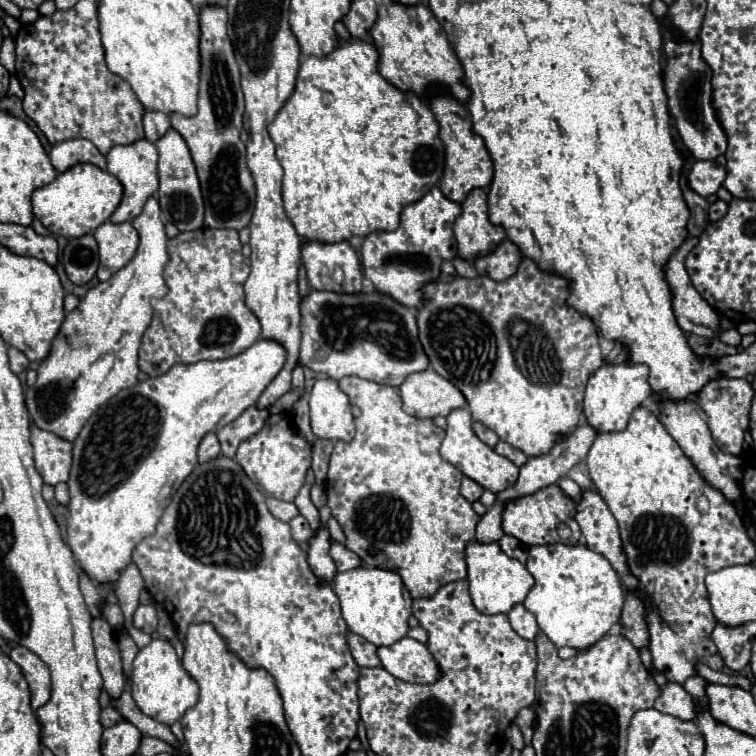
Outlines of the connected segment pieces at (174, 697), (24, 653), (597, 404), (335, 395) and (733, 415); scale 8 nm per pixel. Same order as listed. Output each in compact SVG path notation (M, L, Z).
M153 639L147 647L139 649L135 661L133 661L133 699L137 703L137 707L161 721L161 723L175 723L181 719L181 715L193 707L197 703L197 693L199 687L195 683L195 679L191 679L191 675L187 675L181 659L177 657L173 645L167 639Z
M13 647L9 653L11 661L15 661L27 683L29 683L29 691L31 691L31 707L33 711L39 709L41 705L45 705L51 697L51 679L49 679L49 667L27 647Z
M623 361L619 365L613 363L603 363L587 381L585 387L585 401L583 401L583 411L591 427L595 427L601 433L609 431L623 431L627 427L627 421L633 413L635 407L639 407L649 395L649 367L643 363L629 363Z
M337 379L315 381L309 393L311 429L321 439L349 441L355 433L349 397L341 391Z
M719 377L719 379L711 379L707 385L701 387L701 391L697 393L697 403L703 409L703 413L707 415L707 425L709 431L717 443L717 447L723 453L729 455L741 455L741 447L743 447L743 437L749 425L749 411L751 411L751 399L753 399L753 389L747 383L747 379L727 379L727 377Z

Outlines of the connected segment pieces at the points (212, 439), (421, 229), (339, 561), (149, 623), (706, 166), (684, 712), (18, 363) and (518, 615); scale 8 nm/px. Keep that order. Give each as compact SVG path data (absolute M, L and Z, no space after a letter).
M207 433L199 445L199 463L207 463L213 461L215 457L221 455L221 447L219 447L219 439L215 433Z
M433 187L427 195L423 195L419 201L409 203L401 211L401 223L395 231L375 231L365 237L365 243L361 247L361 257L363 257L363 271L365 277L375 285L377 291L389 293L395 301L399 301L405 307L417 309L421 307L421 289L425 283L435 281L441 273L441 261L443 259L453 259L457 255L457 243L453 235L453 223L461 213L461 205L447 199L439 187Z
M331 539L331 549L329 549L329 555L333 557L335 565L337 565L337 571L347 571L347 569L355 569L361 565L361 559L349 551L345 545L337 543Z
M153 603L139 605L133 615L133 627L141 629L145 633L153 633L157 629L157 611Z
M695 161L687 179L689 179L689 187L695 193L699 193L701 197L709 197L717 193L717 189L723 185L725 175L727 175L725 167L715 161Z
M665 683L659 689L661 693L653 705L657 711L679 717L683 721L695 719L695 701L691 699L691 695L687 695L681 683Z
M9 347L9 365L11 365L11 371L13 373L23 373L29 369L29 359L15 347Z
M515 605L515 607L509 611L509 621L511 621L511 627L513 627L523 639L533 641L535 635L539 633L539 627L537 627L535 617L533 617L523 605Z

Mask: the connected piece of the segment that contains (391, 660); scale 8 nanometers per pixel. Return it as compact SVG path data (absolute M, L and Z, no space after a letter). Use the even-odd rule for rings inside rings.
M403 637L389 647L377 647L377 657L393 677L403 681L433 683L439 677L439 667L429 649L411 637Z

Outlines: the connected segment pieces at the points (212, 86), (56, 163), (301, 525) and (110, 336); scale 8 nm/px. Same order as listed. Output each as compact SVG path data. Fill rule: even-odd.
M201 7L199 9L199 59L201 59L201 81L199 81L199 111L193 117L183 117L179 113L171 113L171 127L177 129L185 143L191 149L197 175L201 181L201 191L205 197L205 227L213 229L235 229L241 231L249 225L253 209L255 209L255 185L251 171L245 163L245 145L239 139L239 131L243 129L243 91L239 87L239 67L235 63L235 53L231 39L227 35L227 11L225 7Z
M69 139L69 141L61 141L61 143L55 143L51 153L51 163L53 167L63 173L67 171L69 167L77 165L77 163L93 163L97 165L99 169L105 169L107 163L105 163L105 157L99 153L99 149L87 141L87 139Z
M297 515L289 525L291 525L291 535L293 535L295 541L307 543L311 539L313 531L311 531L311 527L309 527L309 523L307 523L307 519L303 515Z
M155 197L147 199L143 211L133 219L133 227L141 239L135 257L109 281L91 287L77 309L65 315L49 355L37 369L39 377L35 385L25 393L27 411L35 425L57 433L67 441L73 441L79 435L85 421L103 403L121 389L137 383L137 353L143 331L151 323L151 299L167 293L163 281L163 267L169 259L165 245L167 235Z

